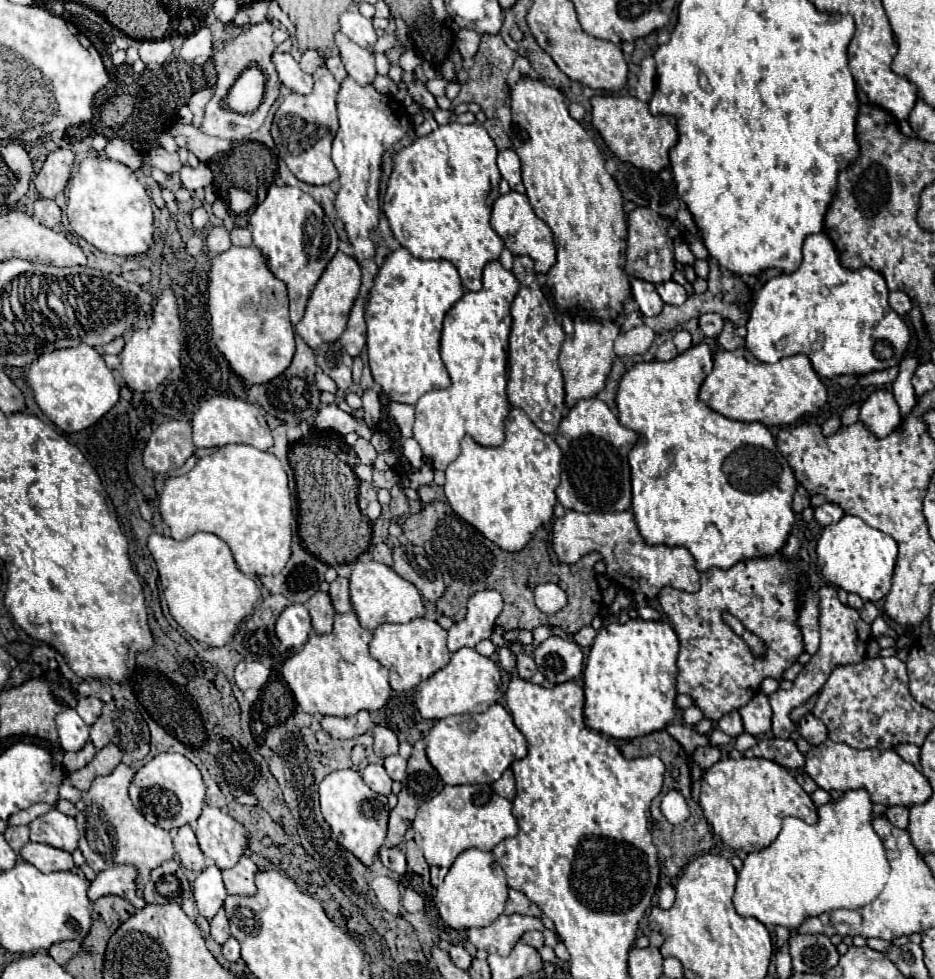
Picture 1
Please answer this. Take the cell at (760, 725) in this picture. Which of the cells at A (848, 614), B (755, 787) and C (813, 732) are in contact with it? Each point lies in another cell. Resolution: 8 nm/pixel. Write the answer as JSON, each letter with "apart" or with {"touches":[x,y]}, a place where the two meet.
{"A":{"touches":[772,713]},"B":"apart","C":"apart"}

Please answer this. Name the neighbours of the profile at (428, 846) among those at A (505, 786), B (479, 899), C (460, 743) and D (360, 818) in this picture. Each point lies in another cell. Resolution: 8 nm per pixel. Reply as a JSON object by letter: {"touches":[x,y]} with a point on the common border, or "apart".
{"A":{"touches":[499,795]},"B":{"touches":[468,849]},"C":{"touches":[468,784]},"D":"apart"}

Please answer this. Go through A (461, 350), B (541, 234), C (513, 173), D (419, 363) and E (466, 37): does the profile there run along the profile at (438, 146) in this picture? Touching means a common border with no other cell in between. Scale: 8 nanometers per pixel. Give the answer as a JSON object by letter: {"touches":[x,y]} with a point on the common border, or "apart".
{"A":{"touches":[482,276]},"B":{"touches":[491,223]},"C":{"touches":[497,165]},"D":{"touches":[437,259]},"E":"apart"}

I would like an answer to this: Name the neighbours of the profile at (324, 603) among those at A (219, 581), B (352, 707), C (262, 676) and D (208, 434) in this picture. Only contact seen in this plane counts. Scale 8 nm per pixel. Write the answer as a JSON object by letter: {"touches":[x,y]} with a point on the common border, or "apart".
{"A":"apart","B":{"touches":[327,632]},"C":"apart","D":"apart"}

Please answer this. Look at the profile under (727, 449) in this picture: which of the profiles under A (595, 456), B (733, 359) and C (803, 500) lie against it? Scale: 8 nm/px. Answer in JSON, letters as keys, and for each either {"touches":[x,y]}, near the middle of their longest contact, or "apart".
{"A":{"touches":[627,456]},"B":{"touches":[718,411]},"C":{"touches":[792,501]}}

